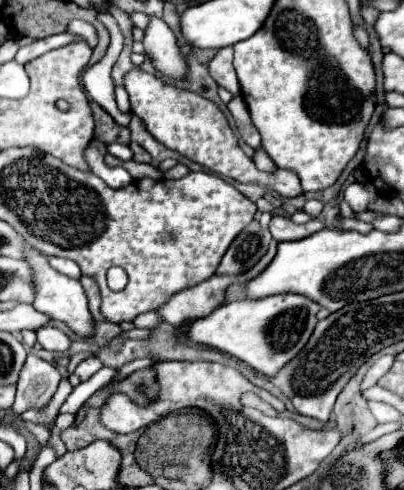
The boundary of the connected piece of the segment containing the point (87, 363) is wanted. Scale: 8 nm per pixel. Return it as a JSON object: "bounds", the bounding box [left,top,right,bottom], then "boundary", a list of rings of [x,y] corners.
{"bounds":[75,358,103,380],"boundary":[[[87,358],[87,360],[83,360],[77,368],[75,368],[75,374],[81,378],[81,380],[87,380],[89,376],[93,376],[99,368],[103,368],[103,364],[101,364],[101,360],[99,358]]]}

